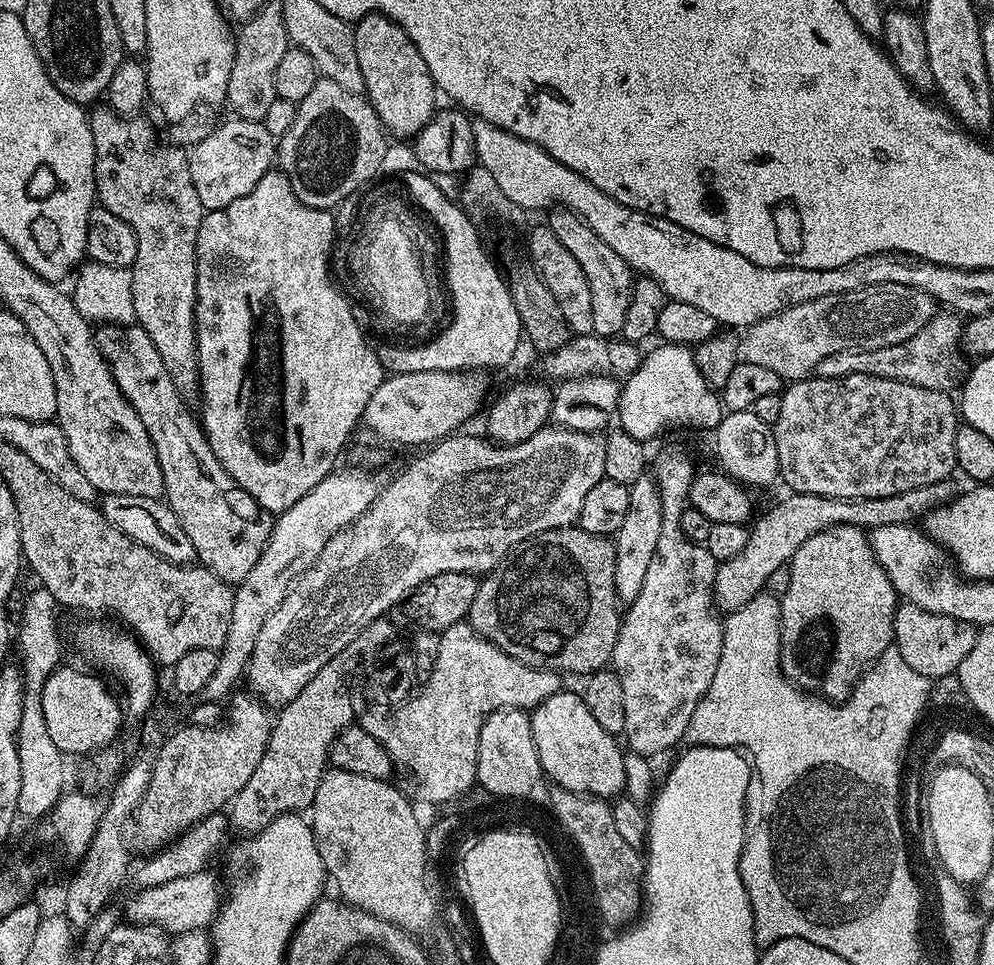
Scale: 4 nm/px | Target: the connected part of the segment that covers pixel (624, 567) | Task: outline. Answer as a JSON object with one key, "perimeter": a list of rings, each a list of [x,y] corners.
{"perimeter":[[[648,474],[640,476],[630,485],[628,493],[630,506],[626,510],[626,518],[614,534],[614,590],[617,600],[624,606],[632,604],[642,590],[642,581],[646,578],[646,569],[650,567],[650,558],[654,558],[654,550],[658,550],[658,534],[662,528],[660,491],[655,479]]]}

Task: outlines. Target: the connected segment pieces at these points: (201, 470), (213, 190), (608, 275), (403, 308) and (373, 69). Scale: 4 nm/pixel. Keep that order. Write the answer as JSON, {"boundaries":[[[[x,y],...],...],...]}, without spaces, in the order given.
{"boundaries":[[[[101,324],[95,329],[96,345],[100,348],[110,370],[114,374],[114,382],[122,390],[122,394],[134,406],[138,418],[142,418],[142,426],[146,426],[146,434],[150,434],[150,442],[154,442],[154,450],[158,454],[158,466],[162,466],[162,482],[164,483],[163,499],[168,509],[178,518],[182,530],[186,530],[186,538],[190,538],[190,546],[194,546],[196,560],[205,568],[209,568],[218,578],[230,585],[237,585],[250,574],[254,562],[258,562],[258,554],[266,546],[272,533],[273,513],[257,502],[218,462],[210,442],[206,438],[201,421],[192,417],[189,401],[182,399],[170,379],[170,373],[158,355],[158,346],[150,342],[150,334],[135,324]]],[[[231,119],[205,133],[187,153],[190,179],[205,210],[225,208],[250,194],[250,190],[262,182],[262,174],[274,168],[277,137],[272,136],[261,121]]],[[[557,206],[547,213],[546,223],[554,234],[558,234],[558,242],[570,250],[571,256],[582,266],[582,274],[586,274],[586,282],[590,286],[590,302],[592,304],[592,316],[594,317],[594,333],[598,336],[616,338],[620,336],[622,326],[626,322],[626,310],[630,310],[630,298],[634,273],[628,267],[627,262],[618,258],[618,253],[610,250],[590,226],[578,214],[571,212],[569,208]]],[[[410,171],[406,173],[394,173],[392,175],[381,175],[375,180],[369,180],[363,188],[358,189],[354,194],[347,196],[338,205],[338,215],[336,216],[336,239],[334,244],[334,276],[339,287],[345,296],[348,297],[352,305],[352,313],[366,338],[366,342],[376,351],[378,362],[387,365],[390,358],[388,356],[404,356],[404,358],[414,357],[423,349],[429,349],[437,345],[439,341],[447,335],[453,324],[456,324],[455,315],[455,295],[451,289],[451,267],[450,258],[444,255],[443,229],[440,220],[436,220],[436,215],[428,209],[425,204],[420,204],[416,196],[412,196],[412,188],[408,184]]],[[[372,12],[355,21],[352,33],[354,34],[354,54],[358,54],[358,67],[362,70],[366,99],[378,114],[380,125],[384,127],[385,133],[393,137],[415,138],[438,111],[438,105],[436,105],[438,89],[432,81],[430,70],[426,70],[426,61],[423,60],[422,54],[418,54],[418,46],[410,42],[402,26],[398,26],[389,16],[384,16],[381,12]]]]}

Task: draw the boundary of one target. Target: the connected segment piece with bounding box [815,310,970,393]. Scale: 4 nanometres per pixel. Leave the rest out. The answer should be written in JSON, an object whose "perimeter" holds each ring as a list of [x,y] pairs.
{"perimeter":[[[944,310],[933,316],[931,322],[922,326],[922,330],[918,330],[918,334],[914,334],[914,338],[905,344],[870,350],[855,348],[830,354],[830,358],[822,358],[822,362],[818,362],[815,375],[825,380],[842,378],[846,374],[870,374],[874,378],[890,378],[898,382],[910,382],[926,390],[951,393],[963,385],[970,371],[969,361],[960,346],[961,331],[961,317]]]}

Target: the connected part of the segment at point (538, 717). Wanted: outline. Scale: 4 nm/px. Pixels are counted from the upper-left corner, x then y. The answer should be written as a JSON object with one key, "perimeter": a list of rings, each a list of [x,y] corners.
{"perimeter":[[[561,690],[550,694],[546,702],[531,709],[530,719],[534,730],[534,746],[538,750],[540,766],[545,777],[552,779],[557,788],[565,788],[571,792],[581,792],[583,796],[599,796],[616,798],[625,791],[626,772],[623,770],[625,753],[616,745],[617,737],[602,729],[590,709],[586,706],[583,695],[579,691]]]}

